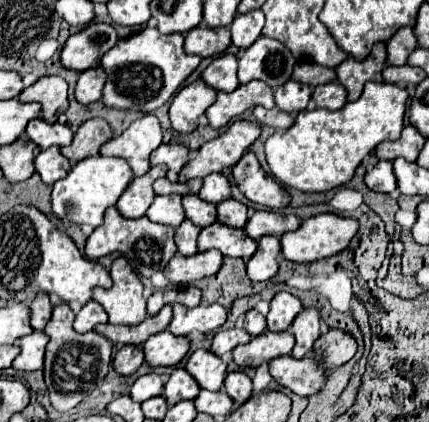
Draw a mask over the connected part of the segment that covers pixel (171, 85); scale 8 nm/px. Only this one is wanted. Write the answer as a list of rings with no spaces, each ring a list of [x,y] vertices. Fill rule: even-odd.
[[[146,26],[144,30],[118,40],[116,46],[104,54],[102,68],[106,70],[108,82],[104,86],[102,102],[120,110],[152,112],[178,90],[178,86],[196,70],[200,60],[200,56],[184,52],[182,34],[164,36],[156,28]]]

